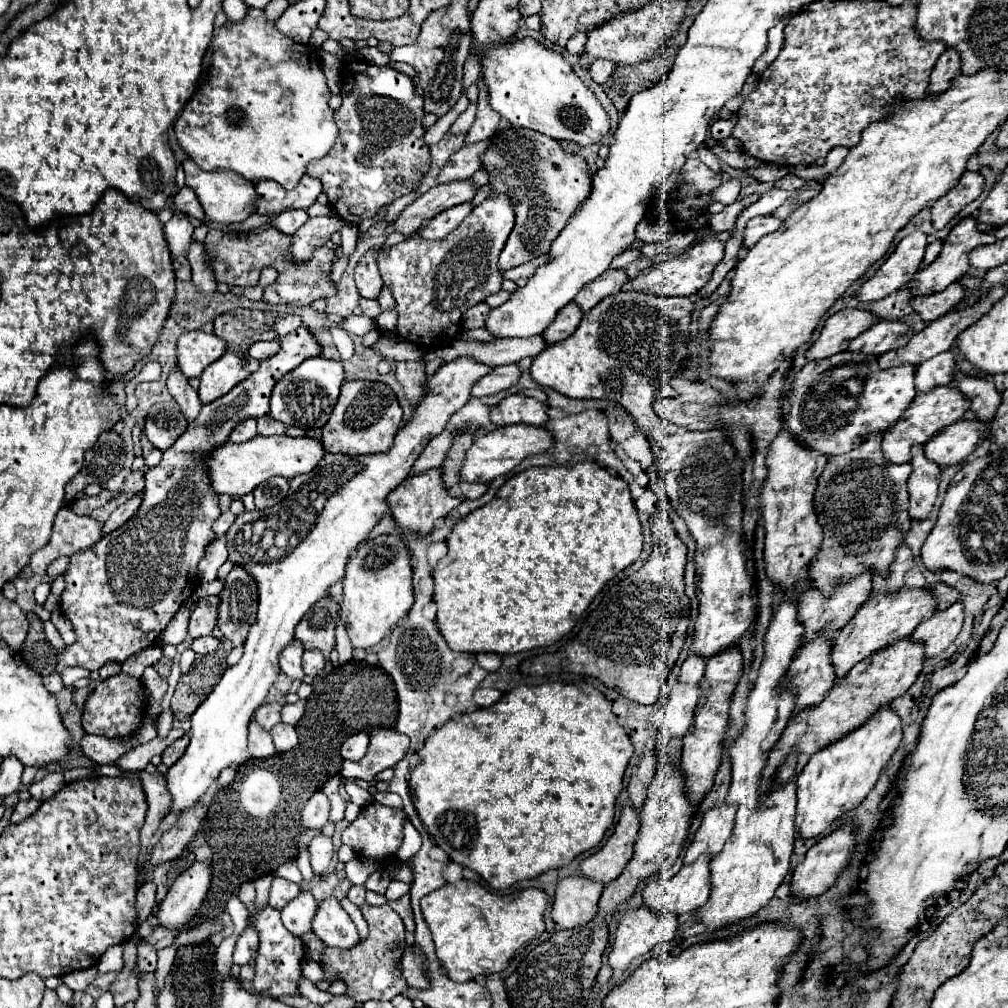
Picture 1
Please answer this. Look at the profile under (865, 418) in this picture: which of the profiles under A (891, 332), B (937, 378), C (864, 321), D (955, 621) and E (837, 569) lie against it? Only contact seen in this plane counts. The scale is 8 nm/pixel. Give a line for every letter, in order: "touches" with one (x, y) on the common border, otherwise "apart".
A: touches (863, 353)
B: touches (914, 380)
C: touches (828, 357)
D: apart
E: touches (856, 445)

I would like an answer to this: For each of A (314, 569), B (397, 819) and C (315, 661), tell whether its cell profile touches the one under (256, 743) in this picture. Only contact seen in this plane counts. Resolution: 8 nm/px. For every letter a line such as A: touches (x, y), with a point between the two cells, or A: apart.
A: touches (246, 737)
B: apart
C: apart

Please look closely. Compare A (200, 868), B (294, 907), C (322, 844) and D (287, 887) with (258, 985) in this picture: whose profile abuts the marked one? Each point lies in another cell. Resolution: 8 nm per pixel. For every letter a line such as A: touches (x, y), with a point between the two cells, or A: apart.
A: apart
B: touches (285, 926)
C: apart
D: touches (273, 907)

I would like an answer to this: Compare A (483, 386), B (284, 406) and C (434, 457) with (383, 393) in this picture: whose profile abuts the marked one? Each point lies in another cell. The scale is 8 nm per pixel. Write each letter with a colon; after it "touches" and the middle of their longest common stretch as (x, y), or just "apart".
A: apart
B: touches (333, 406)
C: apart

